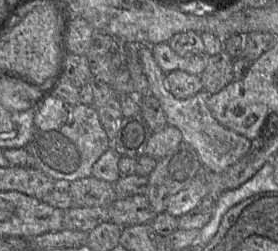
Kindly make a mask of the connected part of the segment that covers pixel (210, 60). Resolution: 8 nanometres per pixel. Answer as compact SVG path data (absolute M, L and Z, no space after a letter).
M224 49L207 57L207 65L200 75L204 91L215 94L234 81L233 60Z

